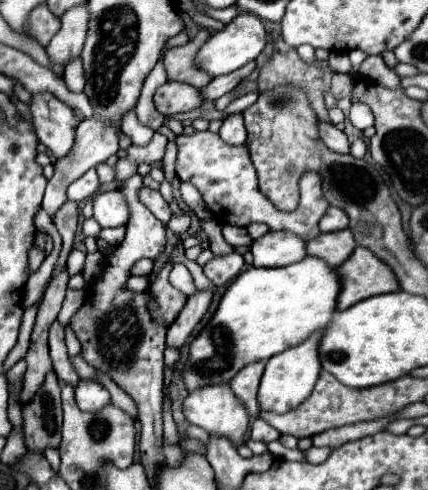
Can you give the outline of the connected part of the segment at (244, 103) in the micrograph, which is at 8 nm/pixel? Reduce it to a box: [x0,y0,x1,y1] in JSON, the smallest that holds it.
[224,92,258,117]

